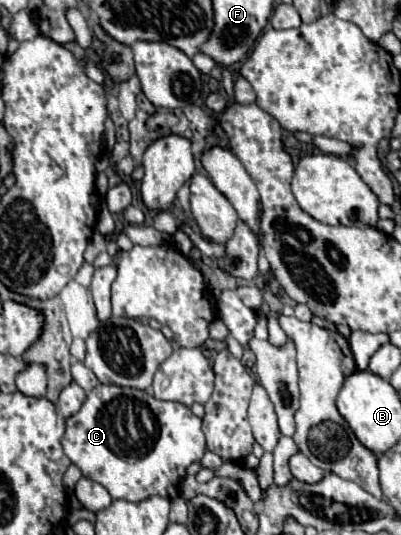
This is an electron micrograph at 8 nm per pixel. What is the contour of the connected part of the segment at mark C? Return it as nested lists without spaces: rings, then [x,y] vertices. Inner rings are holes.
[[[97,385],[87,393],[83,407],[67,419],[67,431],[61,439],[65,455],[75,463],[83,477],[101,483],[113,499],[141,501],[151,495],[175,499],[177,483],[185,477],[191,463],[201,461],[205,455],[205,435],[201,431],[201,419],[191,413],[189,407],[175,401],[159,401],[151,393],[119,385]]]

